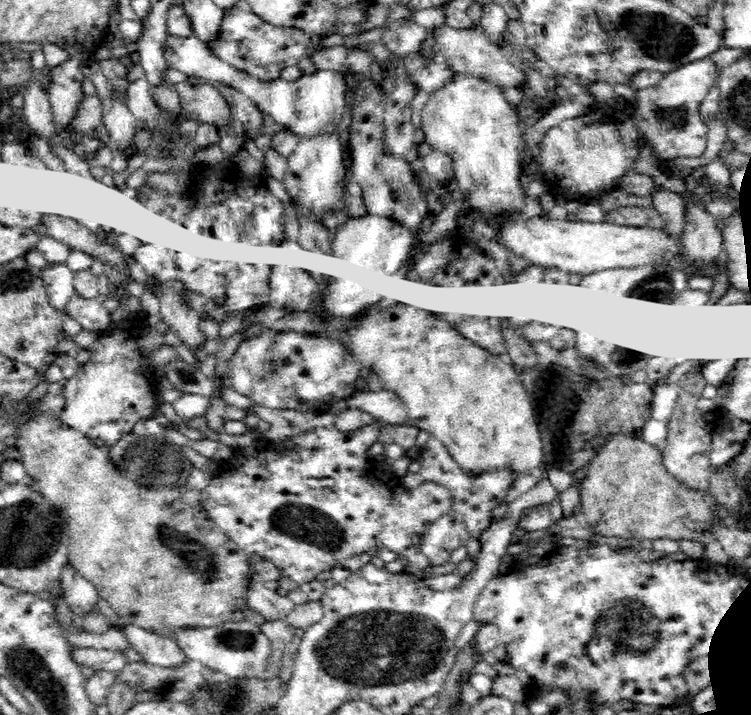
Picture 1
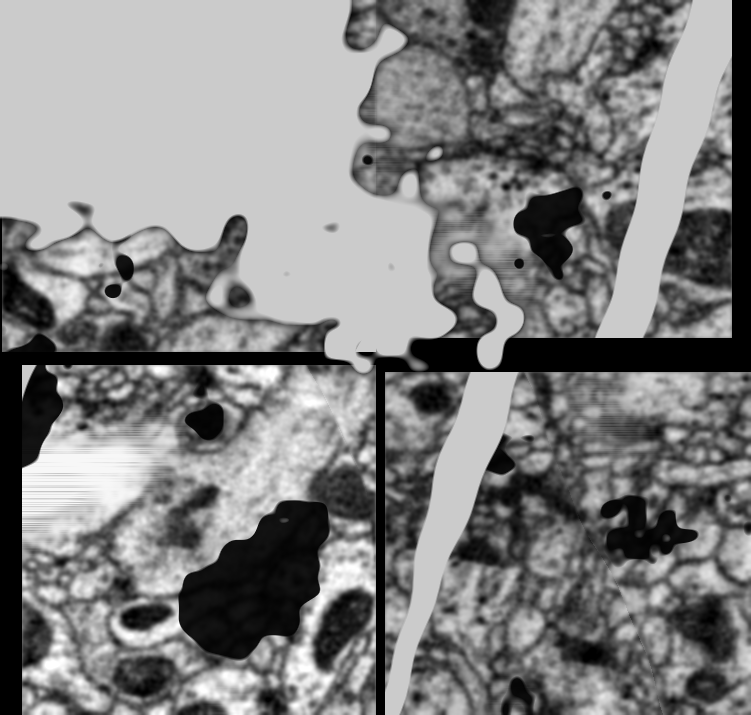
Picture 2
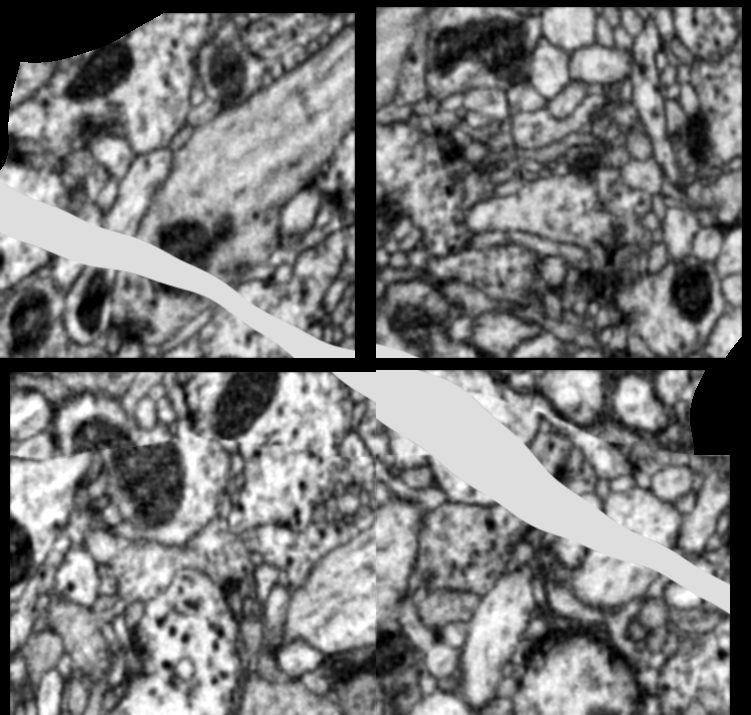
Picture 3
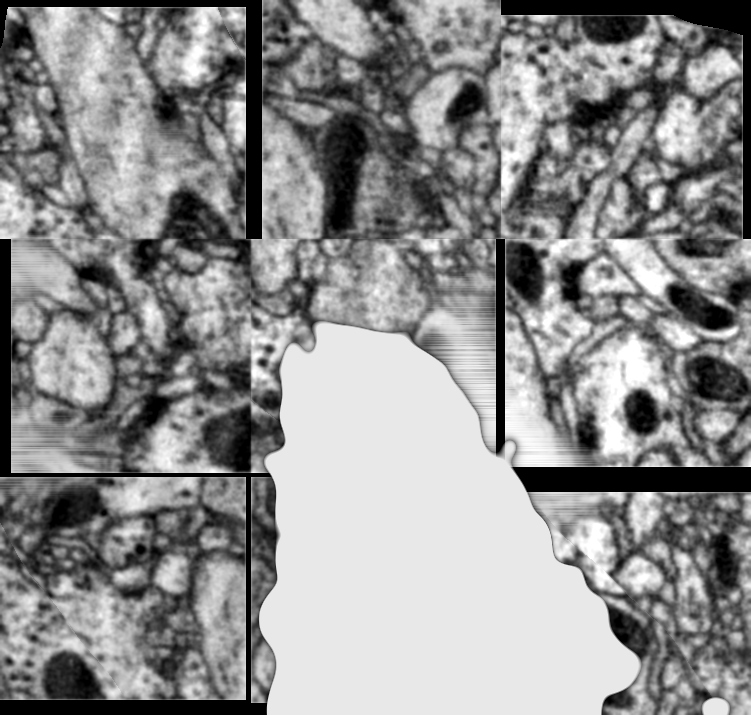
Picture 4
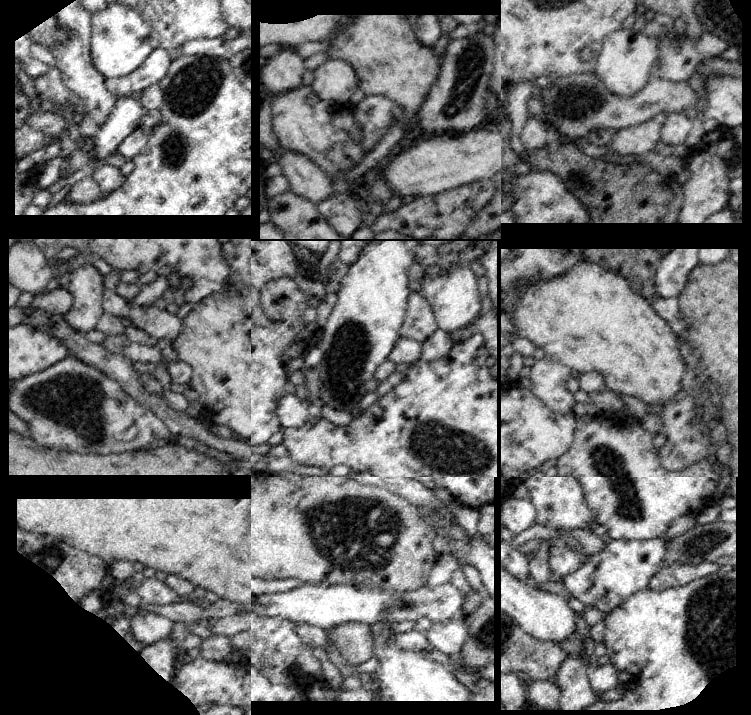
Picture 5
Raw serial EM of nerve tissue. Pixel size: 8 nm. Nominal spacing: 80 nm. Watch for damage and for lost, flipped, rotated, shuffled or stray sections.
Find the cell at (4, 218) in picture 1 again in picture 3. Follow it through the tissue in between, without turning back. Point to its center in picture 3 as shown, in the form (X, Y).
(595, 64)

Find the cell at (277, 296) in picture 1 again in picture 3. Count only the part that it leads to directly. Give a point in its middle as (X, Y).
(496, 334)

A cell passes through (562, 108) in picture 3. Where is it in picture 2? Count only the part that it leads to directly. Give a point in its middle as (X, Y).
(651, 568)

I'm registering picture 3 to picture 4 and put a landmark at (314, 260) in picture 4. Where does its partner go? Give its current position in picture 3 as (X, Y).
(300, 670)

